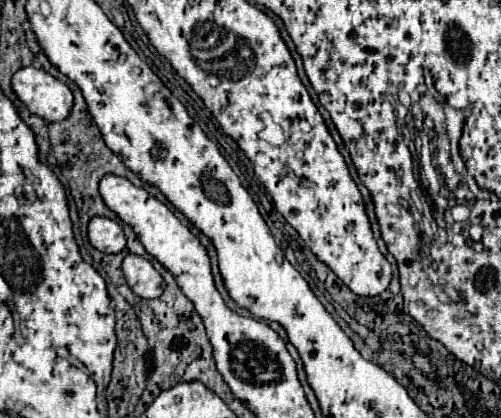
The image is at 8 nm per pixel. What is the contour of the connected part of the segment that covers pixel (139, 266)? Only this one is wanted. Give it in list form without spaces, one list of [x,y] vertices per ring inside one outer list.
[[[127,255],[123,259],[123,275],[129,289],[143,299],[155,299],[163,293],[165,283],[161,275],[153,269],[147,259],[139,255]]]

